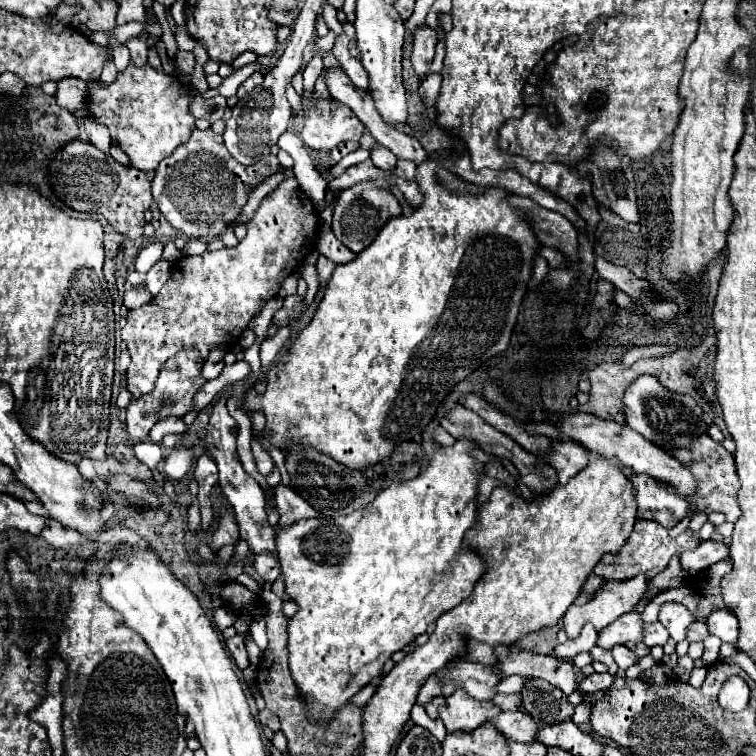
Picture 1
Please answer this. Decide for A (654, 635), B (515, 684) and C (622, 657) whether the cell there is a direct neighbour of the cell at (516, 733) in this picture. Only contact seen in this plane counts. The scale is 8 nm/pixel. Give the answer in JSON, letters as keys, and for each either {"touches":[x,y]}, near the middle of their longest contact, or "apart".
{"A":"apart","B":"apart","C":"apart"}

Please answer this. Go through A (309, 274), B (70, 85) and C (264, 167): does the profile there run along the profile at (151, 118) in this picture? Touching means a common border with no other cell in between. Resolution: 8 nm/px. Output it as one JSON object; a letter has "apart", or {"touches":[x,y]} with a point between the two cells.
{"A":"apart","B":{"touches":[85,97]},"C":{"touches":[175,150]}}

